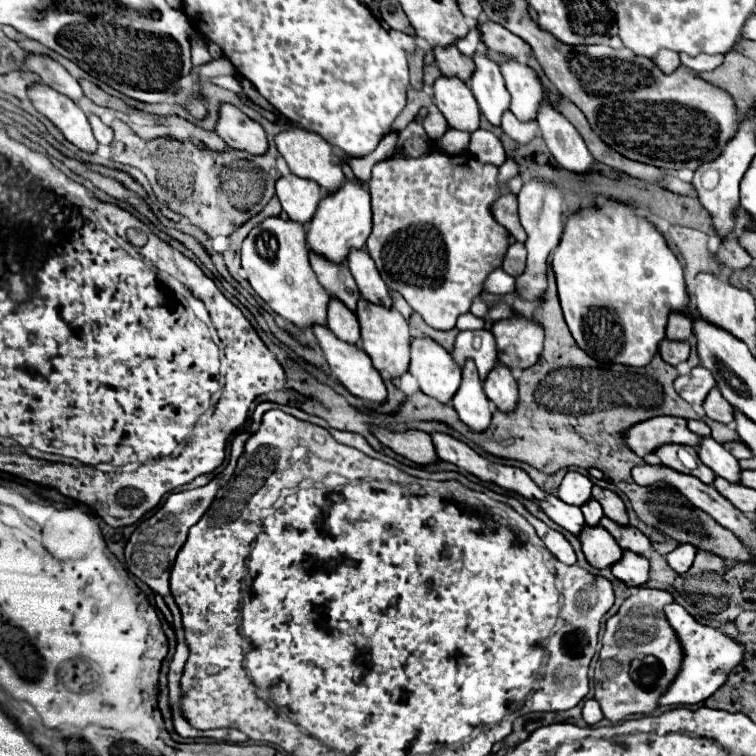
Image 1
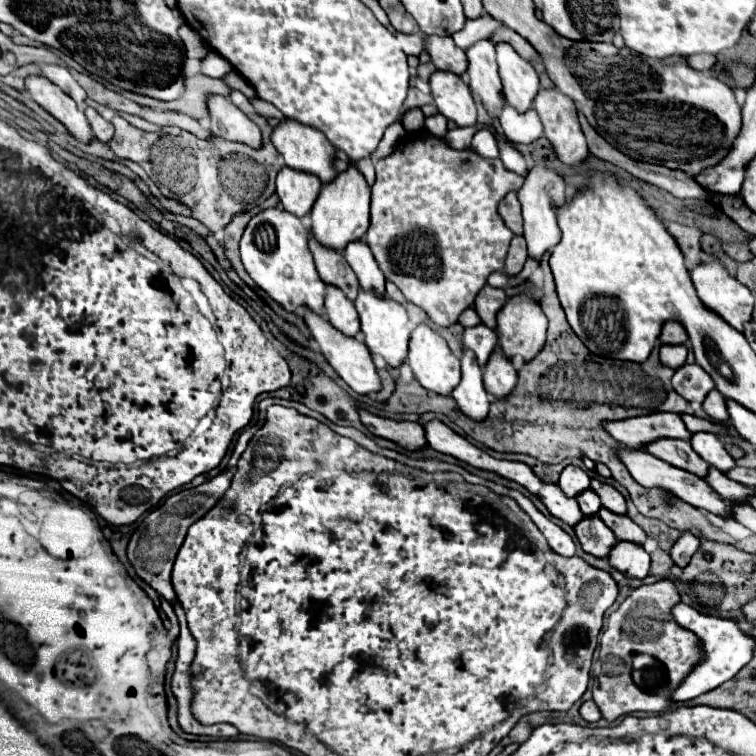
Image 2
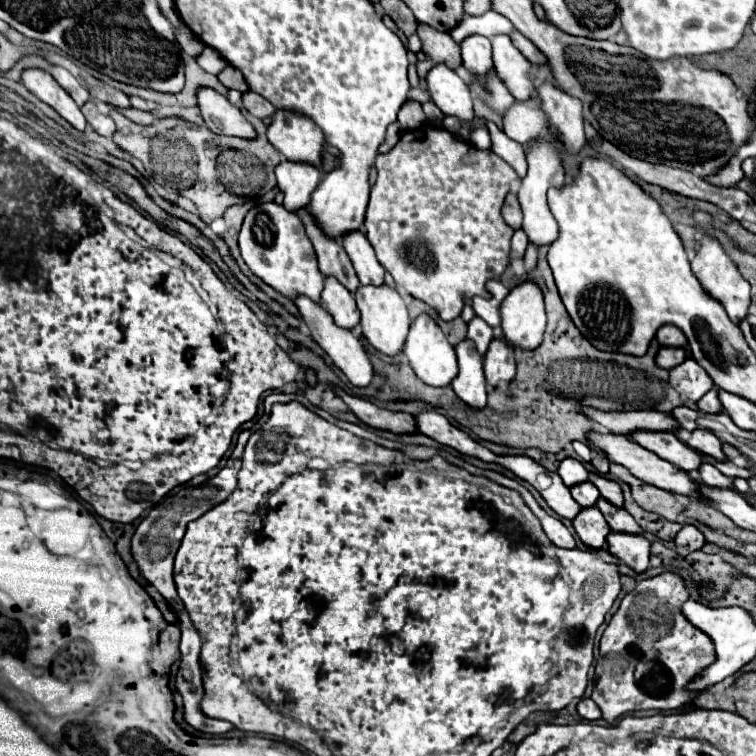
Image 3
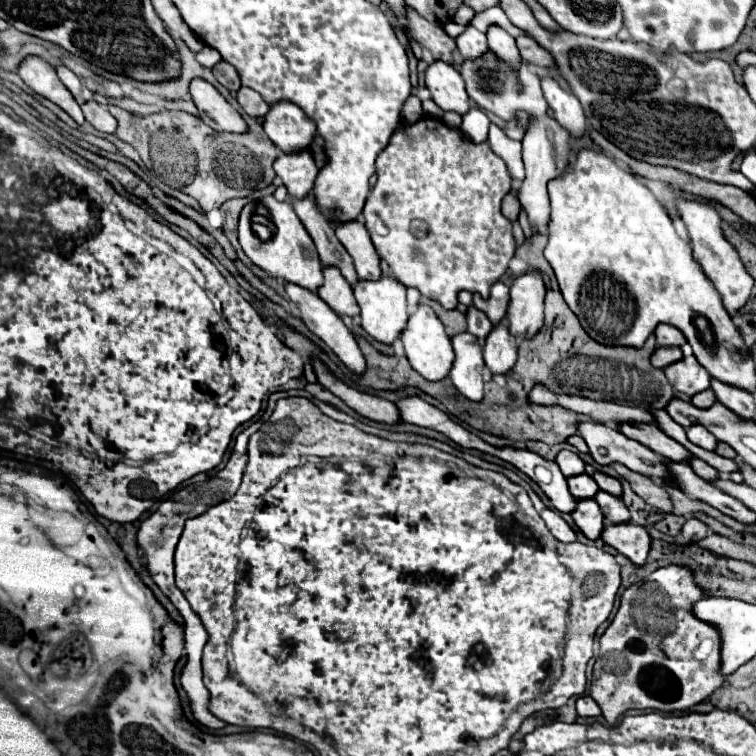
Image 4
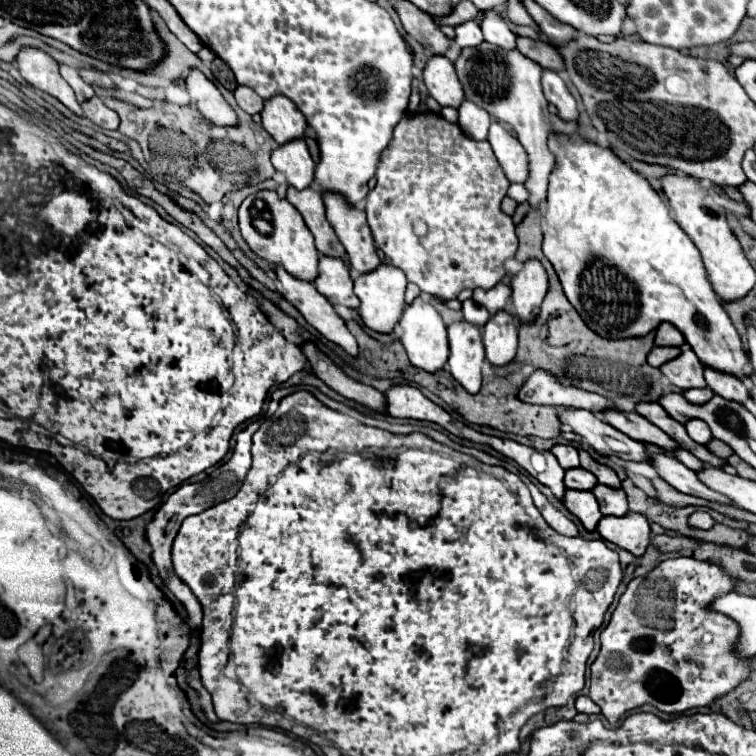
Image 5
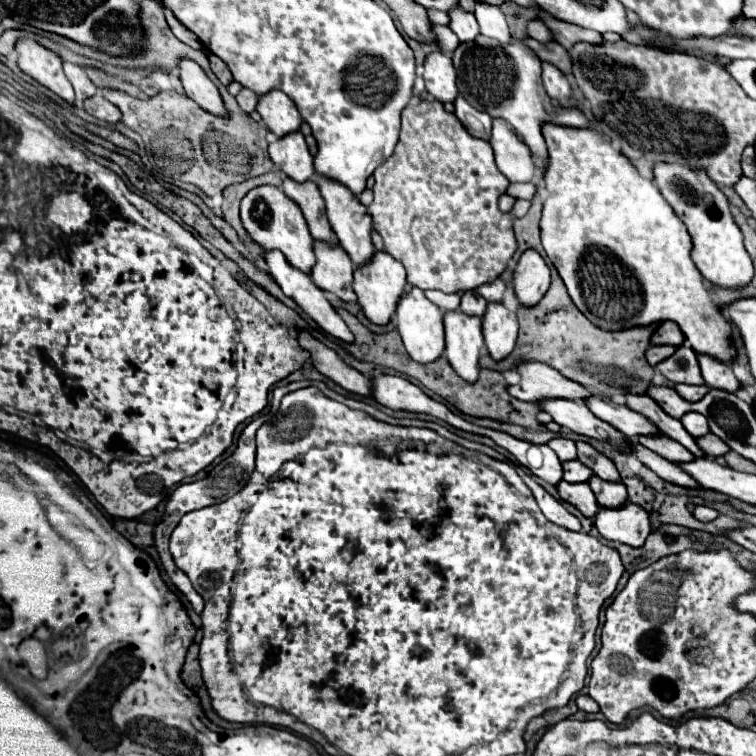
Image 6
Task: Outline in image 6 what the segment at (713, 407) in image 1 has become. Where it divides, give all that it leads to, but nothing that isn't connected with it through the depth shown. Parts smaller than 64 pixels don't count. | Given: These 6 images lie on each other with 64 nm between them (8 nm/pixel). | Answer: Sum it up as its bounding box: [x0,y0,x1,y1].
[676,384,708,402]

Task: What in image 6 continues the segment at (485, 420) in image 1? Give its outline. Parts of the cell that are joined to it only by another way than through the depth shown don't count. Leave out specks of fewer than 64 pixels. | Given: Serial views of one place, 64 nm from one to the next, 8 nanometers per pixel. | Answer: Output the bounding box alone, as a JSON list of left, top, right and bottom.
[444,312,484,384]

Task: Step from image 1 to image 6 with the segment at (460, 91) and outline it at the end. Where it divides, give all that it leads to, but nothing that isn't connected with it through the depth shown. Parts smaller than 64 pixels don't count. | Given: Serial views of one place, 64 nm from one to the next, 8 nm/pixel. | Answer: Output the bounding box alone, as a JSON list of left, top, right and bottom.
[424,50,458,104]

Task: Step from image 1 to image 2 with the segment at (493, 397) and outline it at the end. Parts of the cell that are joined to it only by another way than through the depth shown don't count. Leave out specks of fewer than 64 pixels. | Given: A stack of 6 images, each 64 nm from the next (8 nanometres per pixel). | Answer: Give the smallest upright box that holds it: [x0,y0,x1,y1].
[484,350,516,400]

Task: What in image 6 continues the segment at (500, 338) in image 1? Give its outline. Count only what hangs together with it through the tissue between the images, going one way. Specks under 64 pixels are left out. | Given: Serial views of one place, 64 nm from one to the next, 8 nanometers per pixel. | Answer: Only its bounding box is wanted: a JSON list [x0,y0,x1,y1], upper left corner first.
[514,250,550,306]

